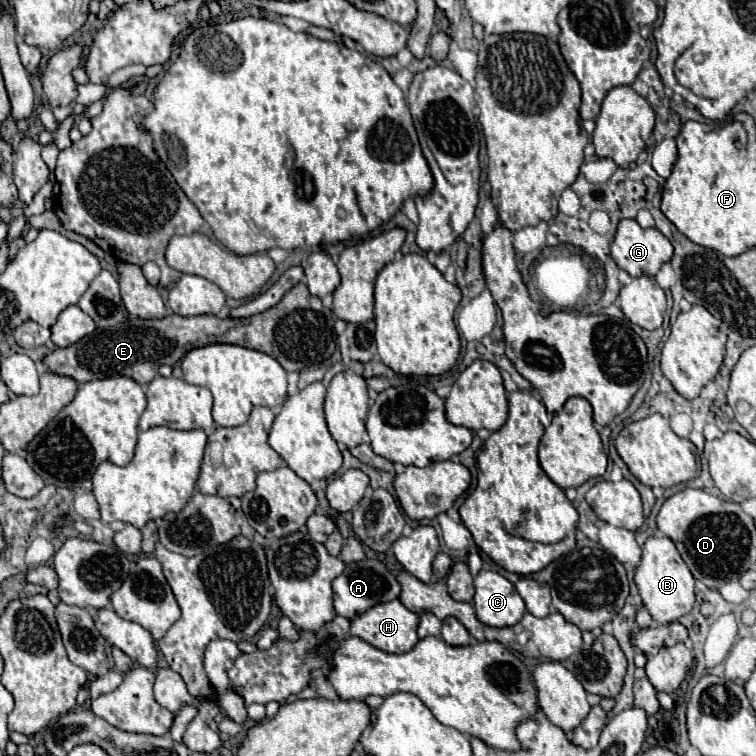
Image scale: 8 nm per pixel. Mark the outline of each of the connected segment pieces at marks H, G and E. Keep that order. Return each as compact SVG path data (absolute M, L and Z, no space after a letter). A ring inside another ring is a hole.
M396 599L396 601L390 601L390 603L374 605L366 613L358 615L356 619L352 619L350 633L354 637L360 637L362 641L368 641L370 645L374 645L380 651L386 651L386 653L406 653L406 651L410 651L418 643L418 635L416 635L418 621L420 621L420 617L414 611L406 609Z
M622 219L618 223L618 231L610 245L610 255L620 269L624 269L630 277L650 275L654 277L658 269L672 259L672 243L658 229L642 229L634 219Z
M298 283L274 307L248 319L222 319L216 315L168 315L164 319L134 317L106 331L94 331L70 347L54 349L52 353L48 353L44 363L50 371L58 375L68 375L78 383L124 375L134 379L138 385L146 385L158 375L158 369L162 365L174 365L188 351L214 343L230 343L268 353L286 371L302 371L332 357L332 353L336 351L332 327L332 309L326 309L318 297L310 295L304 283Z

